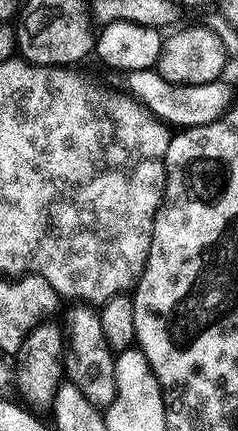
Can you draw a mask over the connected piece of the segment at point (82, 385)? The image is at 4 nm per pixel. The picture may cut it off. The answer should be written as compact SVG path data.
M76 303L65 308L62 332L64 335L64 354L62 356L62 373L65 378L82 393L90 403L97 407L106 407L116 394L114 379L114 354L105 343L102 335L99 312L84 303Z

